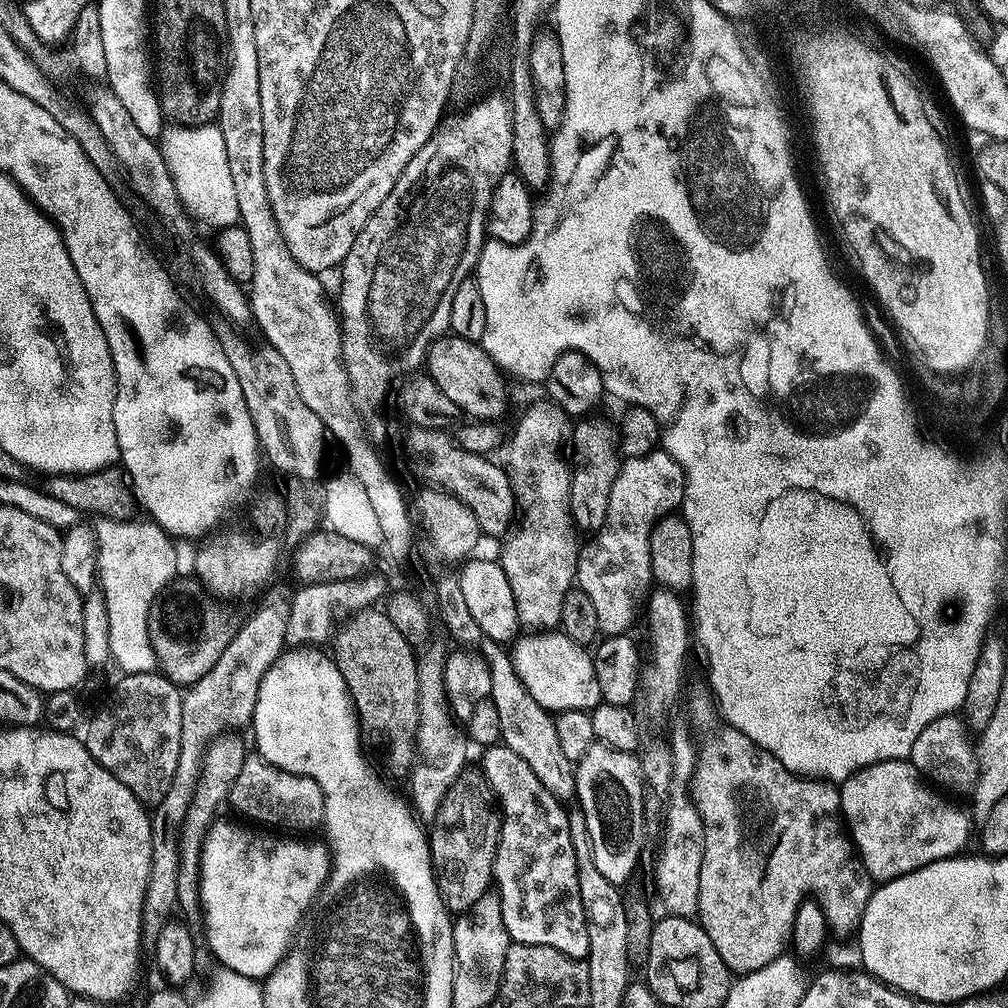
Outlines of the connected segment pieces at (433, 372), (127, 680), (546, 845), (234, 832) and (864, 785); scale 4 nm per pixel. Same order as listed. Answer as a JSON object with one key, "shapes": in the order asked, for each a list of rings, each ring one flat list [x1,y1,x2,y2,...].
{"shapes":[[[445,334,437,336,428,345,426,353,426,373,436,386,454,402,461,413,473,421,499,421,508,396,504,393,504,382,500,370,477,341,461,336]],[[159,671,143,672,142,674,124,674,119,677,121,680,117,682,116,689,112,692,112,697,97,710,87,721,88,733,82,736,85,746,90,750,90,754,96,759,102,767,110,770,110,774,114,774,114,778,118,778,118,782,122,782,122,786,126,786,126,790,130,790,130,794,134,794,134,798,138,798,141,804,145,806,154,806,158,802,162,802,162,798,166,798,166,790,170,790,170,782,174,782,174,770,178,770,178,754,182,746,182,702,184,697,181,689,173,684,167,676]],[[493,746,483,749,482,755,484,776,500,803,499,839,496,841,492,875,509,941,530,946,554,946,554,950,562,950,562,954,570,954,570,958,585,959,590,941,587,937,582,899,579,897,578,866,575,862,575,848,571,844,565,805,554,794,550,794,550,790,546,790,542,782,538,782,538,774,534,774,534,770,530,770,530,766,526,766,526,762,522,762,522,758,514,754,514,750]],[[217,819,210,826,202,856,200,897,204,906,206,947,223,967,260,982,279,967,293,947,292,939,304,920,304,911,311,906,312,899,315,896,317,899,318,896,317,889,315,892,308,888,308,880,327,881,328,874,332,871,332,857,323,839,285,838,244,822,231,824,224,819]],[[884,760,856,771,839,787,841,815,873,881,884,883,932,861,959,855,970,838,971,815,924,786,912,762]]]}

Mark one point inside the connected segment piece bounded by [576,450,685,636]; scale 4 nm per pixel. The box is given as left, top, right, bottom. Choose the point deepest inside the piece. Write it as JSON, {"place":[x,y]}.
{"place":[648,487]}

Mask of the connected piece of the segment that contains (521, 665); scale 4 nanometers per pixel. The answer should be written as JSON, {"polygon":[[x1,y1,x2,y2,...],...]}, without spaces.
{"polygon":[[559,630,524,635,511,645,510,655,518,678,522,678,522,686,526,686,530,698,534,698,538,706,559,714,566,710,591,712,602,703,592,652,585,645,574,642]]}

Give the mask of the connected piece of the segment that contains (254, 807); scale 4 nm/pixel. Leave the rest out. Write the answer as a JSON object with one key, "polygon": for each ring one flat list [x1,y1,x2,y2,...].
{"polygon":[[259,754,245,755,242,770,238,778,234,778,234,786,228,795,228,804,234,811,241,812,245,821,288,834,308,834,311,828,319,829,324,822,324,795,318,782,275,768]]}

